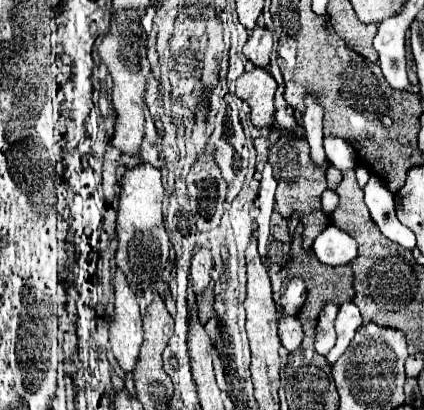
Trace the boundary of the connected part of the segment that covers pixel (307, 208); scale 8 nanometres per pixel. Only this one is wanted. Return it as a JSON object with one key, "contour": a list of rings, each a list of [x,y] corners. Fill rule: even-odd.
{"contour":[[[288,131],[280,135],[276,145],[268,147],[268,163],[272,165],[274,177],[278,181],[276,209],[284,219],[290,219],[292,215],[298,217],[298,221],[304,225],[302,247],[304,251],[310,251],[316,235],[330,225],[330,217],[322,211],[320,203],[320,197],[326,191],[326,167],[320,167],[310,159],[310,147],[304,135],[294,135]]]}

